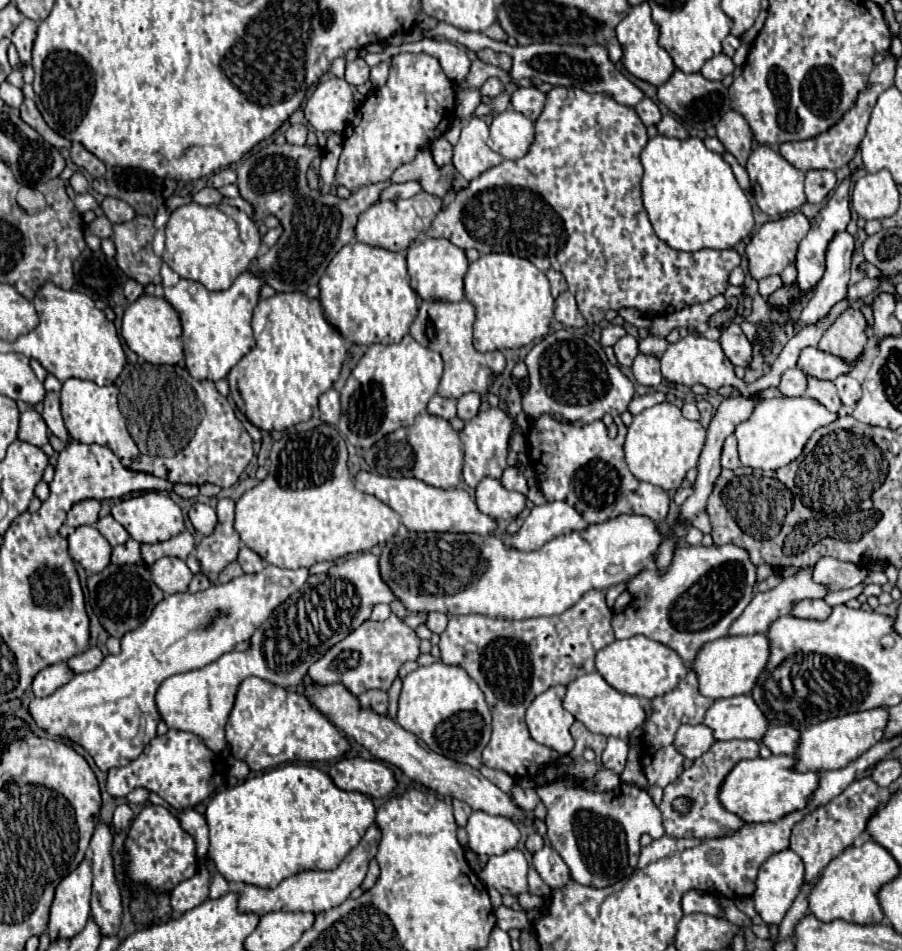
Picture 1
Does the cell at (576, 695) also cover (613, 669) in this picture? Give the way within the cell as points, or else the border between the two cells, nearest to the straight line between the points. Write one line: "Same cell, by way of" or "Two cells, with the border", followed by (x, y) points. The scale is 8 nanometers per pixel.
Two cells, with the border (597, 670), (620, 693), (635, 695), (645, 701)

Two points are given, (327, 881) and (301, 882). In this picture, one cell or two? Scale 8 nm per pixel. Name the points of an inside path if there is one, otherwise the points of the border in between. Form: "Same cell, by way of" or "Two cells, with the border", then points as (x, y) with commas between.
Same cell, by way of (314, 886)

